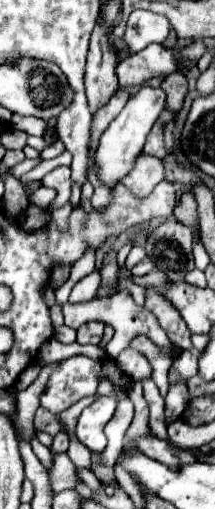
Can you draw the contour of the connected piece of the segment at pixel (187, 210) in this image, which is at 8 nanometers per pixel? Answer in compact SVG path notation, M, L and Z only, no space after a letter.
M188 190L180 196L178 206L174 208L174 216L176 216L176 220L180 220L186 226L190 226L190 224L194 226L198 222L198 218L196 218L196 200Z

